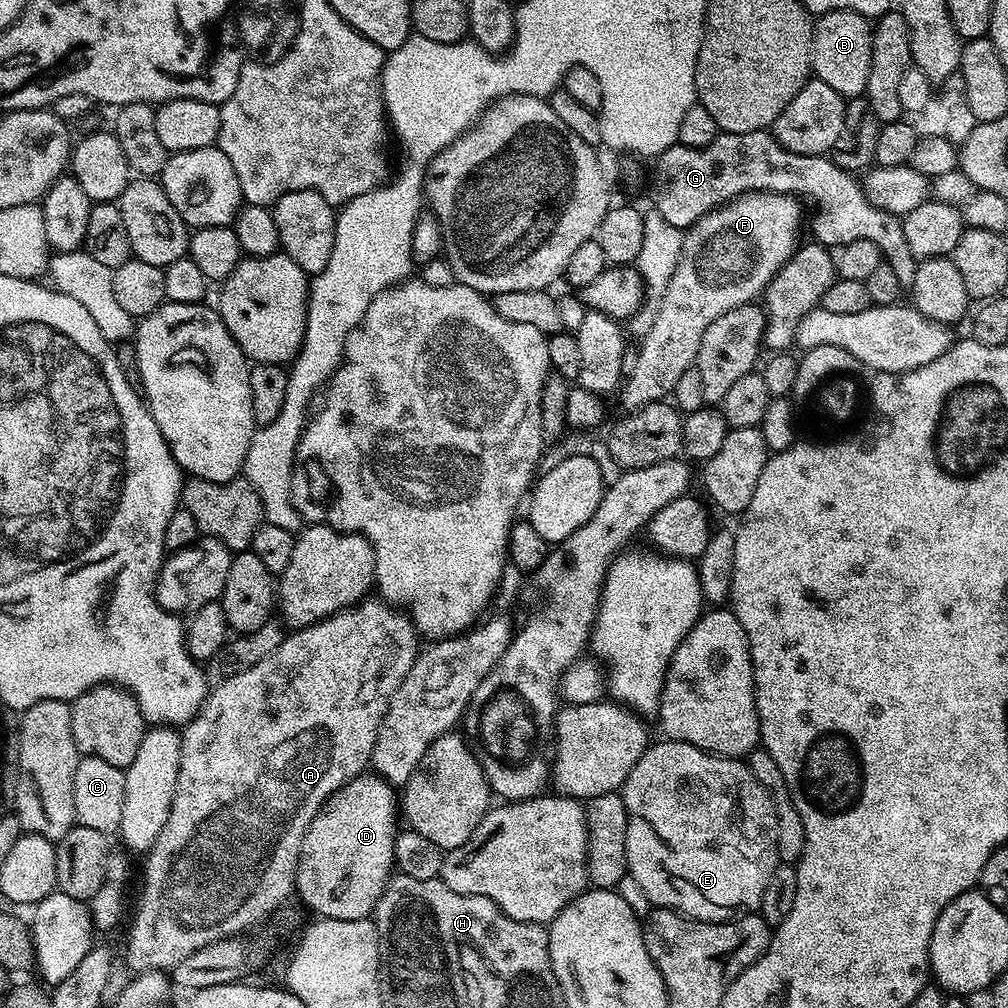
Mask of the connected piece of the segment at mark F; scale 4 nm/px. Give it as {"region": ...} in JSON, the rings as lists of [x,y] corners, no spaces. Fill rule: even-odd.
{"region":[[[745,192],[742,196],[708,212],[696,220],[683,233],[680,257],[674,274],[659,297],[660,309],[652,320],[652,329],[640,344],[640,353],[626,376],[626,383],[619,389],[620,404],[624,410],[639,410],[647,404],[663,401],[673,386],[682,378],[687,368],[696,363],[702,334],[714,318],[722,318],[730,310],[751,304],[768,287],[777,270],[792,256],[798,247],[796,227],[800,224],[797,197],[782,192]]]}

